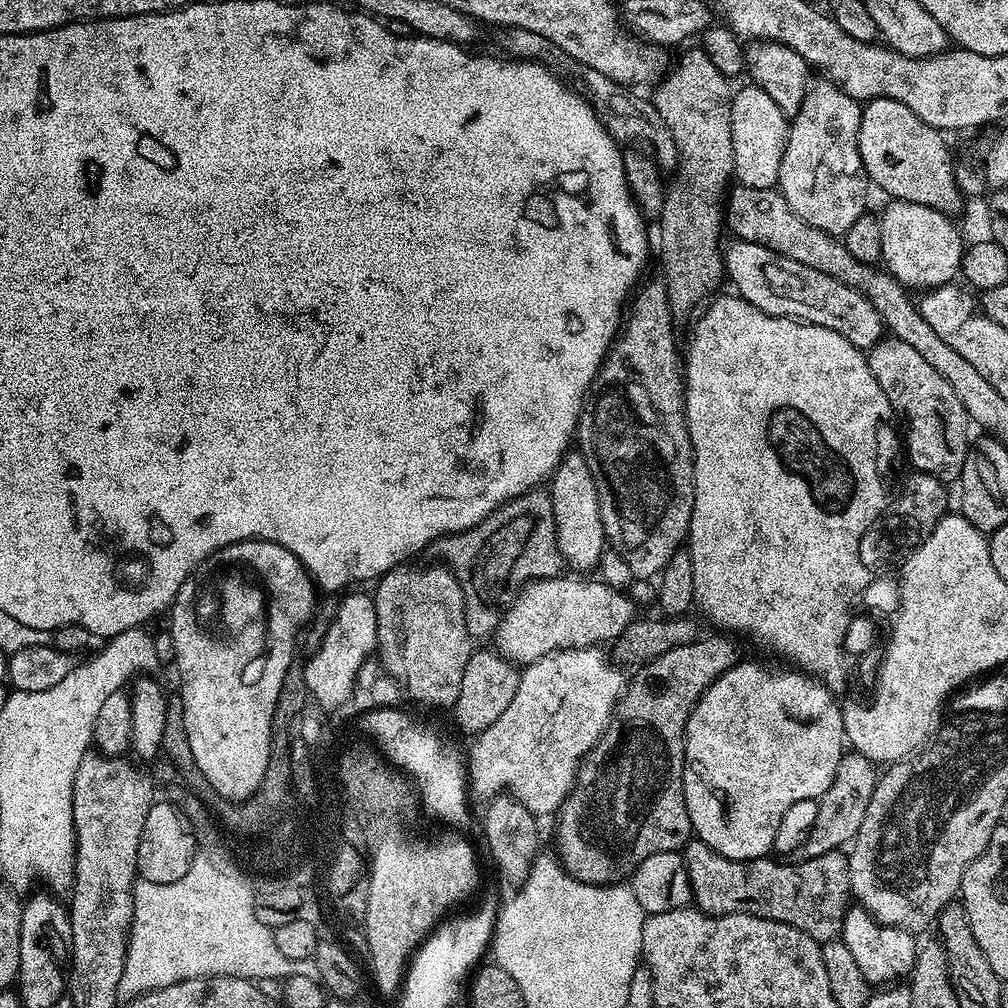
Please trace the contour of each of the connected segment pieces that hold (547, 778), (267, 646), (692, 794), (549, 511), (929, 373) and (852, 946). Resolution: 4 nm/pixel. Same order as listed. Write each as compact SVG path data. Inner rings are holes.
M593 646L590 648L567 648L561 652L552 652L549 656L538 658L538 662L527 665L519 673L520 681L517 689L514 691L514 698L511 699L510 704L506 710L499 715L498 720L493 725L477 735L471 742L472 753L467 753L467 779L470 781L470 792L473 797L481 802L487 802L505 792L512 796L518 802L522 802L522 806L526 806L526 810L530 810L533 816L543 818L543 816L551 817L553 814L559 813L560 808L564 805L564 799L572 793L573 788L576 787L576 777L580 774L580 766L584 763L585 756L592 751L592 747L599 744L602 737L605 735L606 729L604 727L608 724L608 719L613 719L614 713L617 711L620 697L623 696L625 688L628 687L630 680L618 665L612 664L610 657L604 653L605 649L600 646Z
M243 540L218 549L209 560L205 560L188 577L185 584L178 590L176 600L170 609L170 617L172 616L172 648L176 651L176 668L180 671L178 693L182 698L182 706L185 707L186 735L189 738L198 770L216 791L219 799L243 802L250 799L258 790L259 782L266 771L267 762L270 761L273 716L279 701L279 692L282 690L287 671L294 663L292 651L298 648L298 637L305 625L311 621L317 607L318 589L312 577L302 566L302 562L298 562L298 558L294 558L294 554L290 554L290 550L286 550L286 546L269 540Z
M747 662L735 664L703 692L700 701L696 703L690 714L688 725L684 731L684 797L695 839L706 842L706 846L710 846L710 850L731 860L758 860L767 857L771 853L768 851L771 850L776 835L780 832L780 823L783 822L784 815L795 804L800 804L803 800L819 801L820 797L826 794L826 790L830 790L830 786L834 782L834 774L846 751L844 713L841 701L836 701L839 699L834 693L815 676L809 676L804 671L793 670L788 666L780 667L784 668L767 668L764 664L747 664Z
M533 490L506 501L474 527L439 536L426 549L429 561L439 562L448 567L454 574L454 578L458 578L464 595L466 626L473 638L491 637L495 633L496 627L502 622L505 611L512 607L513 601L520 595L520 589L524 585L534 580L549 580L552 576L561 575L562 561L556 541L552 497L547 491L540 491L544 490Z
M881 338L866 355L882 394L886 394L888 408L896 411L904 423L904 448L911 467L945 482L959 481L970 447L970 421L962 402L958 402L958 394L954 394L954 386L914 346L901 340Z
M859 906L849 907L844 913L844 925L839 939L846 942L858 970L862 970L862 978L866 978L866 982L873 986L888 986L903 981L911 973L916 961L918 940L913 933L879 924L866 909Z

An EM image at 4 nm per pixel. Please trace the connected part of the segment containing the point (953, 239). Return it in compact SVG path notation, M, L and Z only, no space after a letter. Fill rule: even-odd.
M892 200L878 216L882 248L880 260L886 271L909 290L931 290L953 283L961 271L966 243L957 221L949 213L939 212L905 200Z

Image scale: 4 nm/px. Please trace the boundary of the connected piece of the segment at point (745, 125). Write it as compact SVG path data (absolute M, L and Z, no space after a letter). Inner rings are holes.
M755 86L735 89L730 110L730 134L734 146L735 179L745 188L770 188L780 179L782 154L788 141L789 117L766 94L766 90Z

